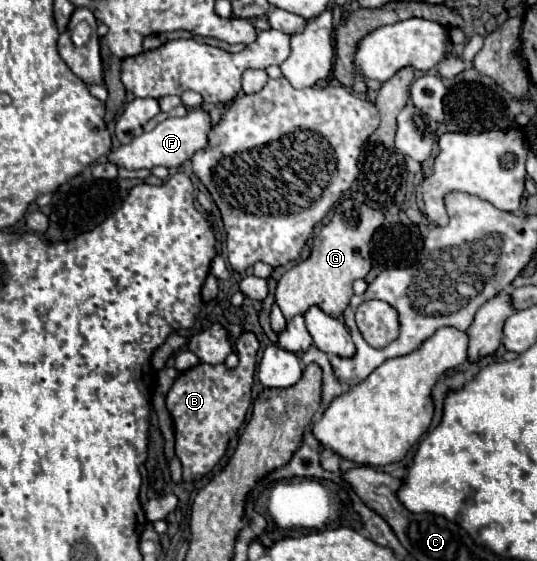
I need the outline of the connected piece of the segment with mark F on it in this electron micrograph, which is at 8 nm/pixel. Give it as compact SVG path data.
M190 108L182 118L166 118L160 122L152 132L144 132L130 144L124 144L110 152L108 160L116 166L124 168L152 168L152 166L166 166L178 168L186 160L190 160L198 150L204 150L208 144L208 132L212 130L210 114L204 108Z

